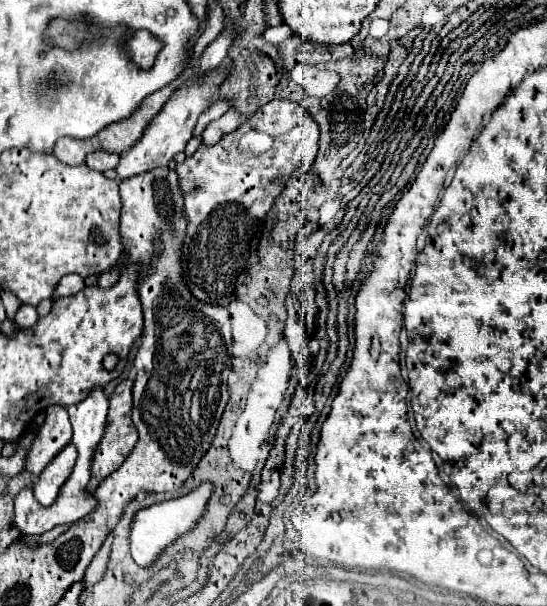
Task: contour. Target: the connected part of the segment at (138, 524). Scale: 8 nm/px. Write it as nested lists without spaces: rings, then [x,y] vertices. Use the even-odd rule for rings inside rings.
[[[201,484],[197,490],[193,490],[187,496],[181,496],[177,500],[167,500],[161,504],[153,504],[153,506],[137,512],[133,528],[131,528],[131,556],[133,556],[133,560],[139,566],[149,566],[163,548],[167,548],[175,538],[189,532],[189,528],[193,528],[193,524],[201,518],[211,492],[213,492],[211,484]]]

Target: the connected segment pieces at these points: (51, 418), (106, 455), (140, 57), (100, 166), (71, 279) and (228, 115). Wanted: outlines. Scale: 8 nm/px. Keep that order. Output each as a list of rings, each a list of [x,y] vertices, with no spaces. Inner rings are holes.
[[[53,404],[47,408],[45,424],[39,428],[35,440],[27,450],[23,470],[37,476],[69,442],[71,442],[71,422],[67,408]]]
[[[123,380],[115,386],[115,392],[111,394],[111,406],[109,406],[109,414],[107,414],[105,436],[101,438],[101,442],[97,446],[99,452],[93,452],[93,458],[91,458],[91,480],[87,484],[89,494],[95,492],[95,488],[103,482],[105,476],[109,476],[111,472],[115,472],[121,466],[121,462],[129,456],[129,452],[137,444],[137,430],[131,422],[131,388],[133,388],[133,380]]]
[[[141,30],[141,32],[135,32],[135,34],[129,38],[127,50],[129,50],[133,62],[147,70],[147,68],[153,66],[155,56],[157,56],[157,52],[161,50],[161,42],[155,40],[149,32]]]
[[[91,152],[87,154],[85,158],[85,164],[93,170],[99,170],[99,172],[105,172],[109,168],[115,168],[121,160],[121,154],[107,154],[107,152]]]
[[[73,274],[63,276],[63,278],[59,280],[55,292],[53,292],[53,300],[65,298],[65,296],[75,296],[75,294],[81,292],[83,288],[85,288],[85,284],[83,284],[83,278],[81,278],[81,276],[73,276]]]
[[[227,110],[221,118],[213,120],[213,122],[203,130],[203,134],[201,134],[201,136],[203,136],[203,144],[205,144],[205,146],[217,144],[217,140],[221,140],[225,134],[237,130],[239,122],[241,122],[241,118],[237,116],[237,112]]]

